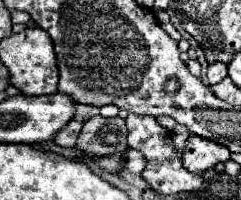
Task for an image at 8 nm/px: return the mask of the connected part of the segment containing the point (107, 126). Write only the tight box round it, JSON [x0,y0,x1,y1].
[76,116,128,156]

